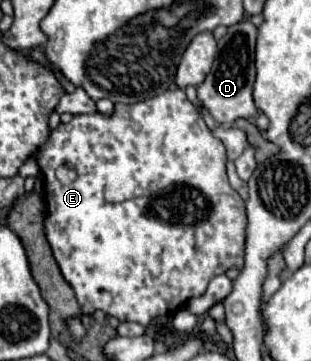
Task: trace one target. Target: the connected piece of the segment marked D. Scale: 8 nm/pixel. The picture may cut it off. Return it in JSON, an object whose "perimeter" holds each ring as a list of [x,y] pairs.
{"perimeter":[[[239,21],[227,29],[227,35],[219,41],[217,59],[205,77],[205,81],[197,87],[197,97],[203,107],[211,113],[211,117],[221,125],[231,125],[235,119],[249,119],[257,113],[253,103],[253,81],[255,81],[255,37],[257,27],[251,21]]]}

